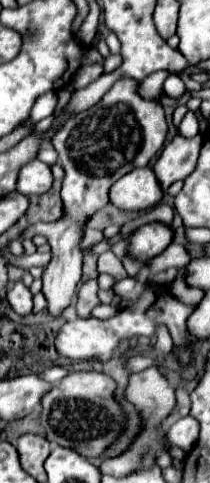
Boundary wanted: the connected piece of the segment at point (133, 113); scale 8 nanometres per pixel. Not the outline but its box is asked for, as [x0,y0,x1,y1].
[24,77,168,315]

